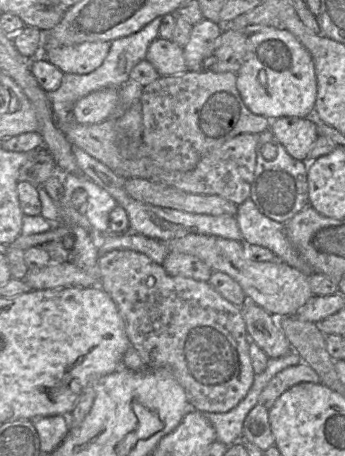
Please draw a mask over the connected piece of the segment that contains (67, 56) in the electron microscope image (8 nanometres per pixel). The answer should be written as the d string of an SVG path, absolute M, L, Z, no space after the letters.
M94 41L77 45L50 48L45 58L64 74L89 74L104 62L111 42Z

